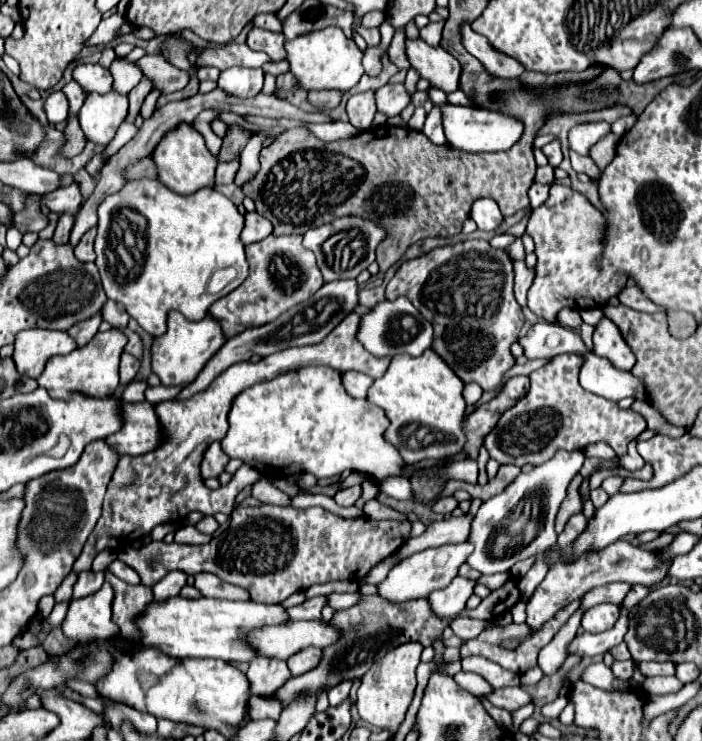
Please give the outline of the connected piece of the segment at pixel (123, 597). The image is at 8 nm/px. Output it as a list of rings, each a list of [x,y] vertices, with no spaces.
[[[106,570],[106,580],[112,582],[112,588],[116,592],[112,612],[114,612],[114,622],[120,626],[120,636],[132,640],[136,636],[136,622],[134,622],[136,614],[140,614],[140,610],[144,610],[148,602],[154,602],[152,588],[146,588],[142,584],[138,586],[126,584],[116,576],[112,576],[108,570]]]

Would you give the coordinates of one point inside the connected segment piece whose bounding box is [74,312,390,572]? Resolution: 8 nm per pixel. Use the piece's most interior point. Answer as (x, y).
(165, 485)

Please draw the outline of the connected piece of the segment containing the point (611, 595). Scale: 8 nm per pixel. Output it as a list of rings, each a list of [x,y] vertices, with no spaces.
[[[612,582],[602,586],[602,588],[590,590],[582,598],[582,608],[588,610],[588,608],[592,608],[596,604],[604,604],[604,602],[610,602],[610,604],[620,606],[622,600],[624,600],[624,596],[628,594],[628,590],[630,590],[630,585],[624,582]]]

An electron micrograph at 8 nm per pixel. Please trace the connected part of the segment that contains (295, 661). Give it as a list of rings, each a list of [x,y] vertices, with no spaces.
[[[308,646],[300,652],[296,652],[292,658],[288,658],[288,668],[290,668],[292,676],[300,676],[300,674],[312,670],[320,662],[320,656],[322,656],[322,650],[316,646]]]

